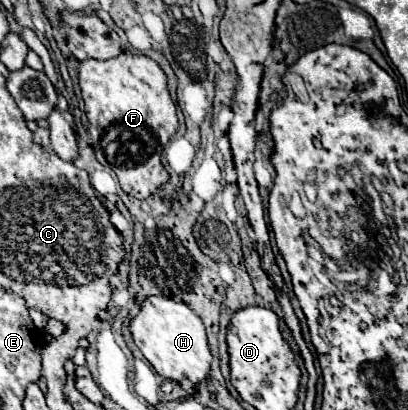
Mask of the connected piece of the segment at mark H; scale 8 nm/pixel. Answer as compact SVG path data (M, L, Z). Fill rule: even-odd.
M151 296L143 302L139 314L131 322L131 334L135 344L141 348L143 356L151 362L151 366L163 378L181 382L183 378L199 384L209 378L213 354L207 344L207 334L203 320L177 298L167 296Z

